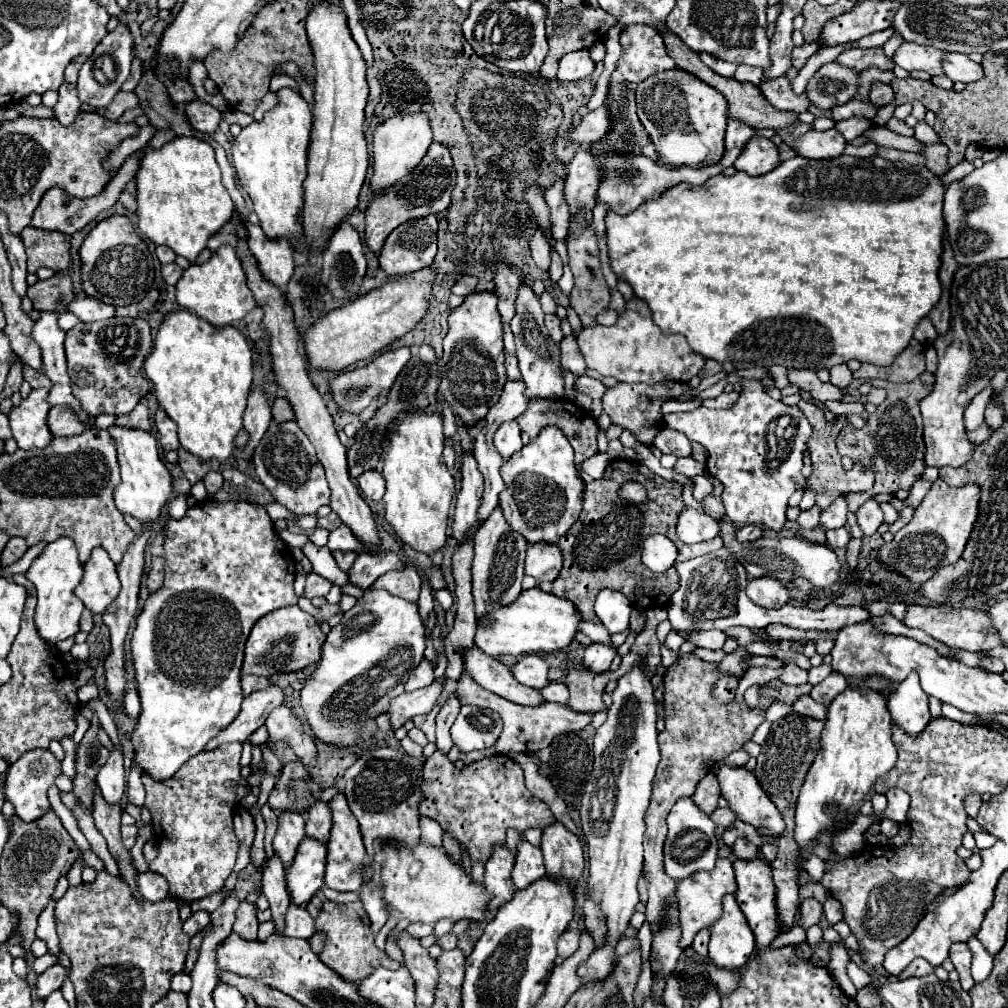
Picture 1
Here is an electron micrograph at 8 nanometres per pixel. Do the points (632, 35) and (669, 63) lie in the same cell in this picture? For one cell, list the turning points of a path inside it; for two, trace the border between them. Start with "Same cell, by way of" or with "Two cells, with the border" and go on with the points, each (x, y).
Same cell, by way of (651, 61)

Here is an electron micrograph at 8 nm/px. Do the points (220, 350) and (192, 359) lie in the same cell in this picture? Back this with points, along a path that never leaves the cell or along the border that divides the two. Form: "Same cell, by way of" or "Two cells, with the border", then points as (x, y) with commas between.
Same cell, by way of (203, 350)

